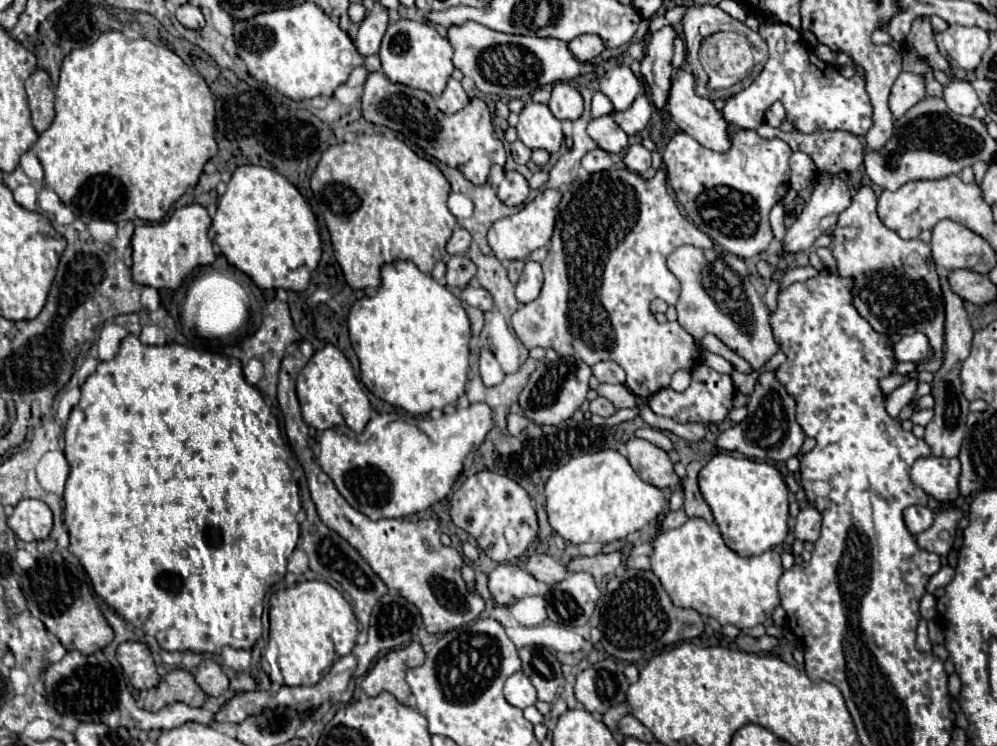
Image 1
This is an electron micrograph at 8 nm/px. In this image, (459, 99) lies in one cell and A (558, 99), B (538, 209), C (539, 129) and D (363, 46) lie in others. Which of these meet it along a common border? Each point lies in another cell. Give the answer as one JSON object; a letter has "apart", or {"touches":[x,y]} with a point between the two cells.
{"A":"apart","B":"apart","C":"apart","D":"apart"}

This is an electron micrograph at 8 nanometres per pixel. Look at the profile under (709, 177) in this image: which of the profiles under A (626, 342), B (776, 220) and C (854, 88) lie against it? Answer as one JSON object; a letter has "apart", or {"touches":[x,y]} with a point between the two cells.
{"A":{"touches":[683,211]},"B":{"touches":[769,219]},"C":{"touches":[742,129]}}

